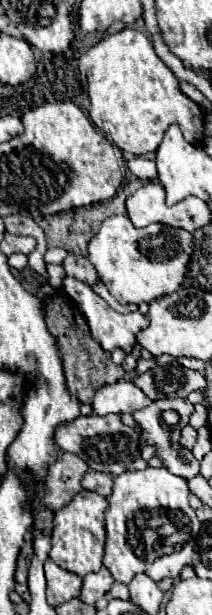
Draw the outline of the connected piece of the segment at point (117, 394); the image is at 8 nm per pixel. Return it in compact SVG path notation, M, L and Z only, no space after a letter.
M118 380L116 384L102 386L96 392L92 408L98 416L106 416L106 414L124 414L124 412L134 414L136 410L142 410L150 404L152 400L132 382Z

